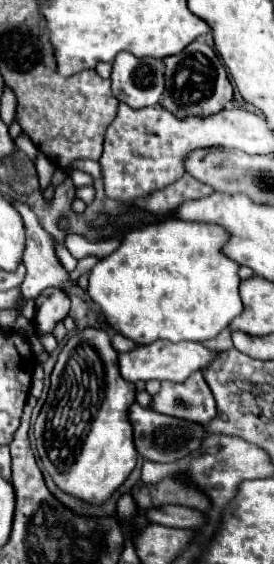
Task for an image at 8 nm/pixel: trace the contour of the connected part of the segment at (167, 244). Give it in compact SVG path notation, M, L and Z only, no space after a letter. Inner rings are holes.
M161 221L129 231L117 251L101 259L89 273L87 295L99 305L105 325L115 333L131 339L137 345L147 345L157 339L171 343L179 341L207 341L225 329L241 311L239 299L239 265L221 253L229 235L219 225L187 223L187 221Z

